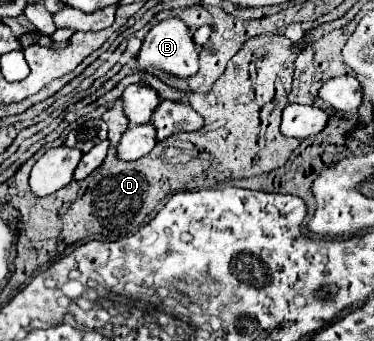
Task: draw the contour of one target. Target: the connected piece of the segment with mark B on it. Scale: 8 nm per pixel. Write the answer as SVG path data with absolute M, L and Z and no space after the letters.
M176 17L166 19L162 23L154 25L148 31L148 35L142 41L142 49L140 49L138 57L136 57L136 61L144 71L158 69L158 71L162 71L166 75L172 75L172 77L178 77L178 79L192 77L198 71L198 51L194 47L190 29Z

